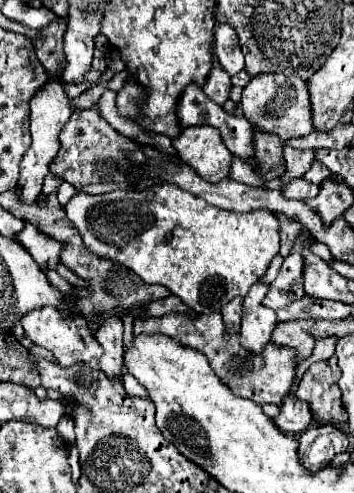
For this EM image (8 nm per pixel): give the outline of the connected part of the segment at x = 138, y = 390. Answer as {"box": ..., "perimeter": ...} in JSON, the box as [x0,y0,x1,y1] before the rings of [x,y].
{"box":[123,374,147,398],"perimeter":[[[129,374],[123,376],[123,386],[125,386],[127,396],[133,396],[133,398],[135,396],[147,396],[147,390],[141,384],[137,384],[137,380],[133,376],[129,376]]]}

